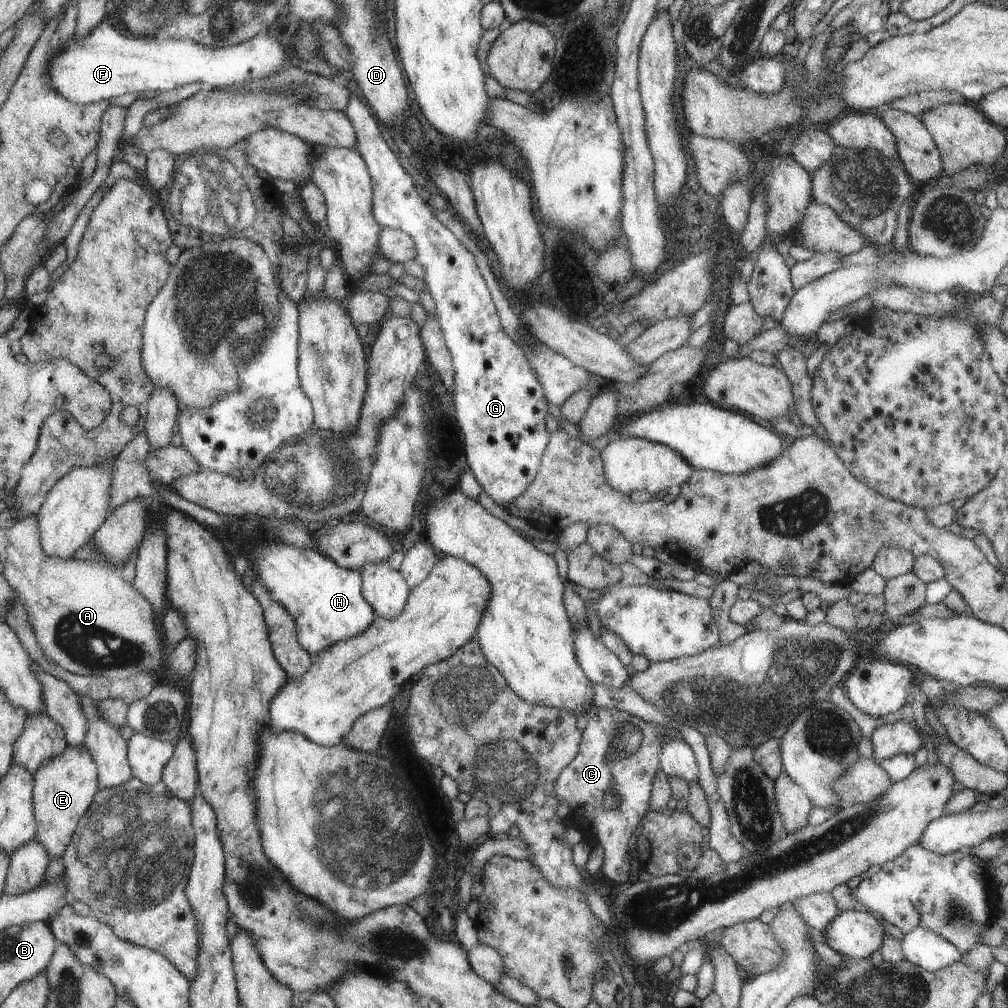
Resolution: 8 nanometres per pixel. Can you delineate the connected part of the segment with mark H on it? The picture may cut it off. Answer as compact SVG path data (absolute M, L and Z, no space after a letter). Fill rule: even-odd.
M268 537L261 542L255 542L255 545L258 548L249 557L252 559L251 568L264 582L265 588L270 591L272 597L279 601L294 618L298 630L298 642L301 649L304 649L309 656L317 655L332 647L333 644L359 635L373 623L375 614L372 612L372 606L363 598L361 589L363 578L359 571L343 569L335 561L320 555L317 551L305 551L283 545L278 541L269 540Z

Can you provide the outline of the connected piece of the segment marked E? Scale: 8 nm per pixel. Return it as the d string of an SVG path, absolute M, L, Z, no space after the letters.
M69 746L56 760L45 764L35 774L34 808L38 823L38 842L52 859L66 854L77 828L85 814L92 808L95 796L100 792L99 770L87 748Z

